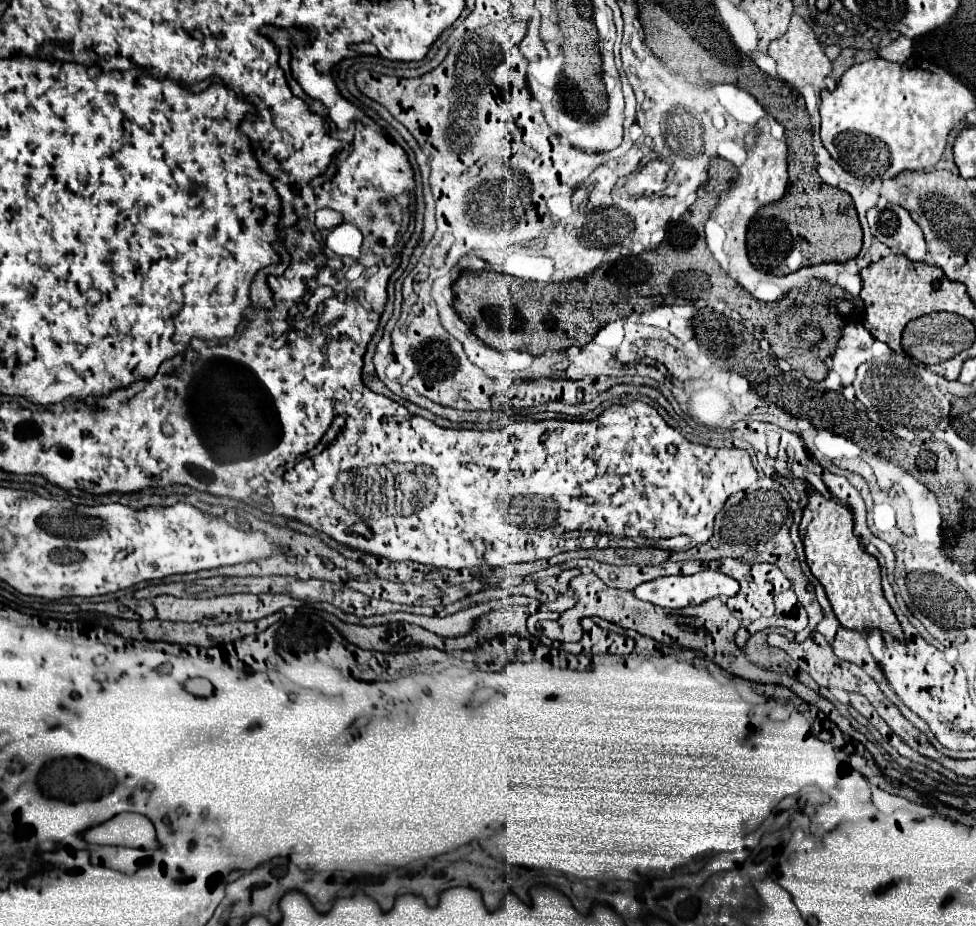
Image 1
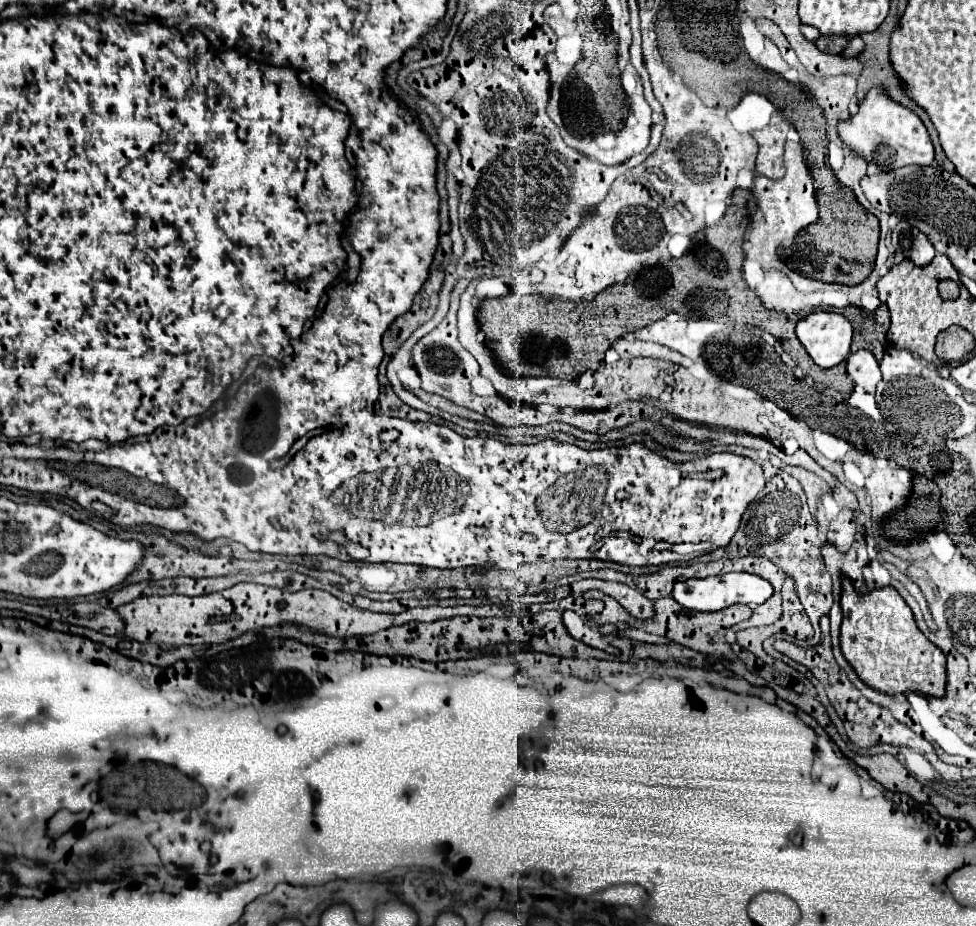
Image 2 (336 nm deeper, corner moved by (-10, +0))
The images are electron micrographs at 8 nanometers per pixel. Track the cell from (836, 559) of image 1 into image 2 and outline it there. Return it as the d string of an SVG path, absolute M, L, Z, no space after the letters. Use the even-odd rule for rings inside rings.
M842 579L842 633L840 649L856 675L872 689L898 695L922 693L924 697L944 697L946 693L946 657L916 627L914 615L896 589L884 587L870 593L856 593L850 579Z

